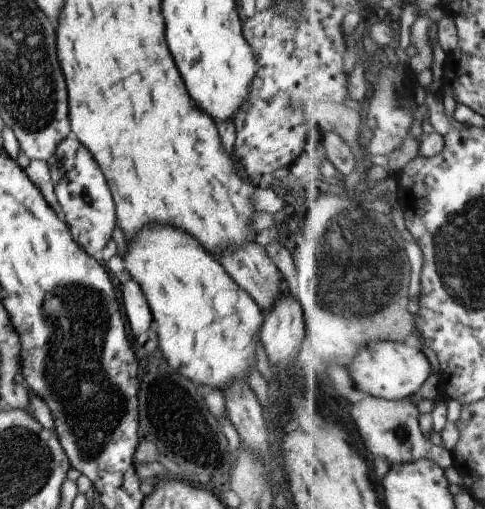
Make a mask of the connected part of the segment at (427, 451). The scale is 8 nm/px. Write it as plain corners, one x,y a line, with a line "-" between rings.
365,395
363,401
354,405
352,415
356,421
356,427
368,445
368,449
376,457
386,458
391,467
401,464
415,463
422,459
430,459
437,462
442,468
454,467
455,455
446,447
428,441
424,437
424,431
420,427
420,411
411,399
388,400
375,396

